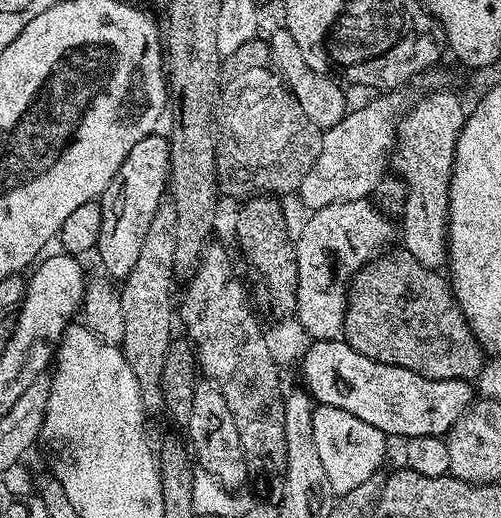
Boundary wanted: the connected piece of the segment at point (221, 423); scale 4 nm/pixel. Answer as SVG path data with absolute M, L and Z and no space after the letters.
M206 379L200 380L195 386L193 411L185 423L185 429L188 437L186 440L198 468L213 475L213 479L224 489L242 490L242 485L249 478L249 470L247 457L241 447L241 435L237 435L237 423L233 423L233 411L229 411L225 395L221 395L221 391L217 391L217 387Z

